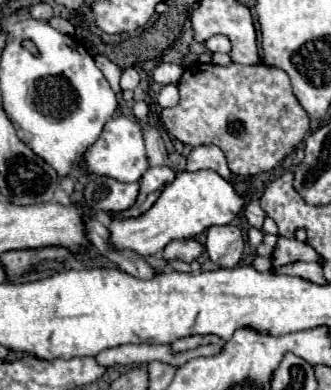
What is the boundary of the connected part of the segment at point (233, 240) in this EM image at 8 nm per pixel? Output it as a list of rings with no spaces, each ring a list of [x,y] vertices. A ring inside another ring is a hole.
[[[212,225],[206,231],[206,251],[220,267],[234,267],[244,251],[244,235],[236,225]]]

